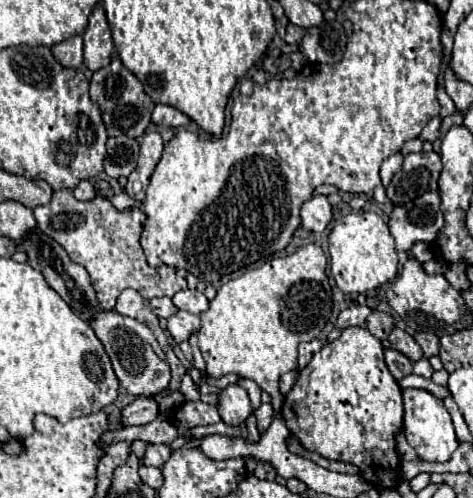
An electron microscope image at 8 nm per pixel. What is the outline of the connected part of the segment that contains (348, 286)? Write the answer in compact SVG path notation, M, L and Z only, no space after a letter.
M352 212L338 218L328 236L330 272L344 294L368 292L392 282L398 274L398 256L388 224L376 212Z

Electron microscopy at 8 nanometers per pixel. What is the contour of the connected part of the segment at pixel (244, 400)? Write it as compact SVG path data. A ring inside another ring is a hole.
M230 384L218 392L218 412L226 424L244 426L246 418L252 414L248 394L242 386Z

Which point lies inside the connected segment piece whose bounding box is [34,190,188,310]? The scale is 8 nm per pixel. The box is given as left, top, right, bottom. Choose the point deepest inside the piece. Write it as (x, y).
(106, 242)

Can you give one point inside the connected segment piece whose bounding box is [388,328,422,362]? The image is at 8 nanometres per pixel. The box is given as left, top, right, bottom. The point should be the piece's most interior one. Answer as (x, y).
(399, 340)

